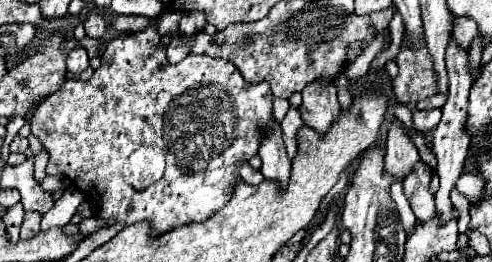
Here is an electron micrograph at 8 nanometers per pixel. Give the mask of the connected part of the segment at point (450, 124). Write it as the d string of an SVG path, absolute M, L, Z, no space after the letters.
M449 41L447 47L447 55L445 55L445 63L447 63L447 73L449 73L449 93L447 93L447 103L443 105L443 117L437 125L437 129L433 131L433 153L437 157L437 177L439 177L439 191L435 193L435 207L439 215L451 215L451 197L449 193L455 187L455 181L461 175L467 151L469 151L469 137L463 135L463 127L465 127L465 117L467 117L467 95L471 89L471 75L467 69L467 51L459 49L453 41Z

